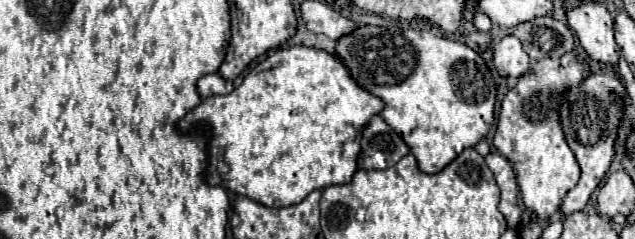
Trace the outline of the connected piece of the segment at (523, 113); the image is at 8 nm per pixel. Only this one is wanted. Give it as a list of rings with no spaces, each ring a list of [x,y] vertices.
[[[573,52],[557,60],[535,60],[501,104],[493,146],[513,164],[523,202],[539,220],[545,220],[559,210],[561,198],[577,184],[581,174],[577,158],[565,140],[557,104],[561,102],[561,92],[567,92],[585,78],[585,68],[587,60]]]

